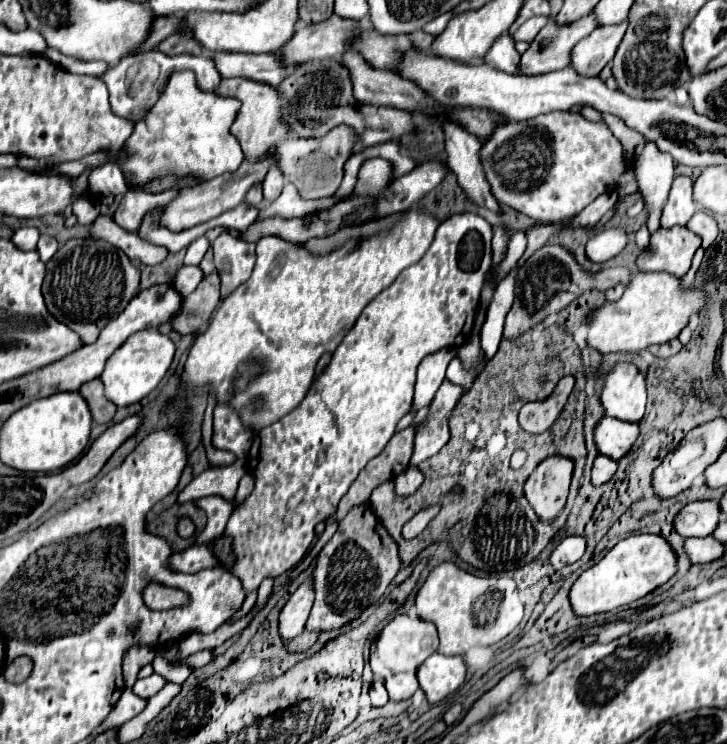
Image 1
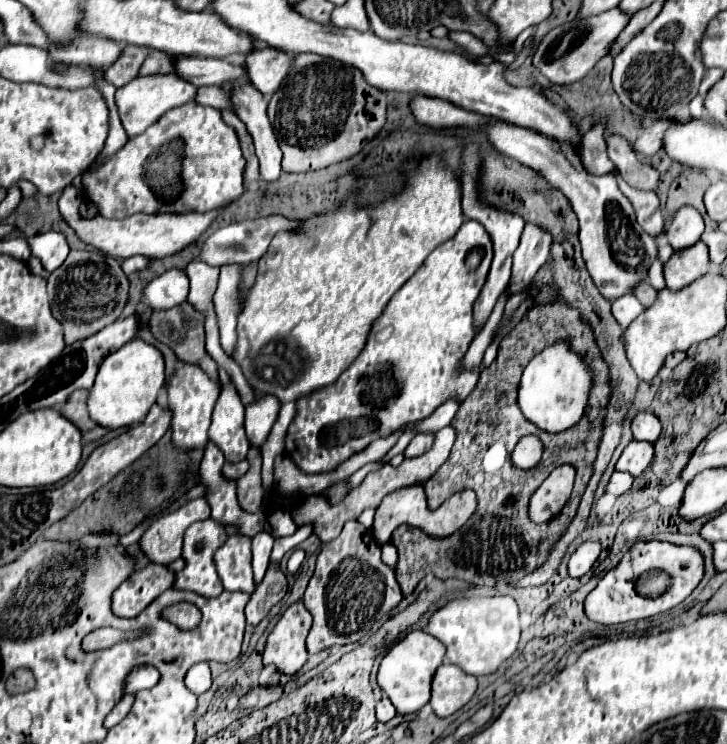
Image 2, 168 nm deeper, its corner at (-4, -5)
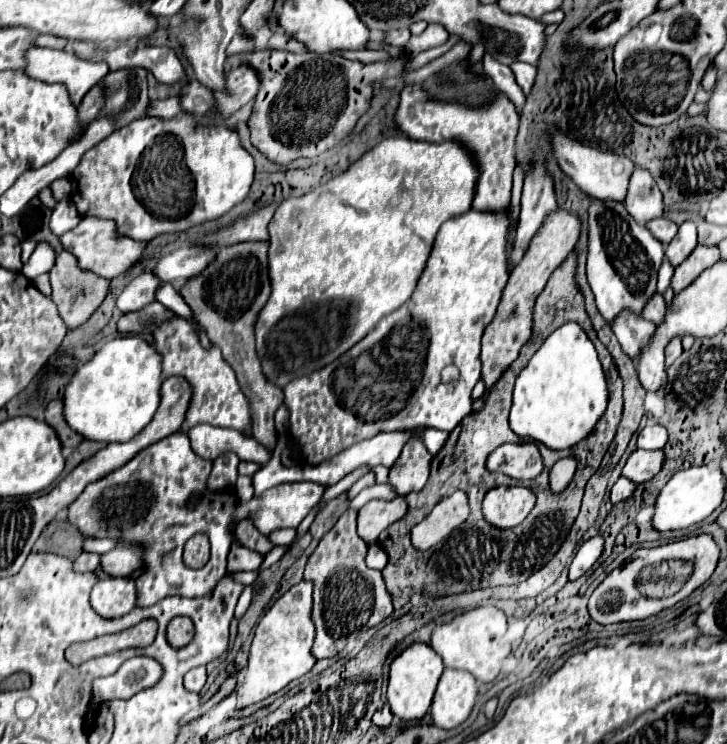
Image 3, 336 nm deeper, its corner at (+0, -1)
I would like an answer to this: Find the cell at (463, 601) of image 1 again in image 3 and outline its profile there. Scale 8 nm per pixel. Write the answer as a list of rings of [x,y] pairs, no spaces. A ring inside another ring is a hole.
[[[482,605],[462,615],[454,615],[448,623],[440,623],[432,631],[432,649],[444,659],[446,667],[464,669],[482,683],[492,683],[502,667],[502,661],[510,655],[510,641],[506,637],[508,619],[506,613],[494,605]]]

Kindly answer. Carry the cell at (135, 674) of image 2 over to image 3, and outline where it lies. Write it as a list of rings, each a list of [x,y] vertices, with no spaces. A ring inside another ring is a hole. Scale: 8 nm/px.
[[[132,657],[126,660],[114,675],[94,681],[94,703],[112,699],[130,699],[138,691],[152,687],[162,675],[158,663],[150,657]]]

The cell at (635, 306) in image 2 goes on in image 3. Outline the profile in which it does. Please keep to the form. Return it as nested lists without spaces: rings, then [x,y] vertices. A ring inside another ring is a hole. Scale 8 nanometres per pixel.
[[[622,309],[622,313],[618,313],[618,317],[614,317],[612,323],[612,331],[618,337],[624,353],[628,353],[634,361],[642,349],[646,335],[654,333],[654,329],[656,325],[652,321],[646,321],[632,309]]]

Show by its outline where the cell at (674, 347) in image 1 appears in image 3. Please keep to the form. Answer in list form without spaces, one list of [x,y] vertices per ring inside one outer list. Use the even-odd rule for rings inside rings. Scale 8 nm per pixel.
[[[672,339],[670,345],[666,347],[666,367],[670,367],[682,353],[682,345],[680,345],[680,339]]]

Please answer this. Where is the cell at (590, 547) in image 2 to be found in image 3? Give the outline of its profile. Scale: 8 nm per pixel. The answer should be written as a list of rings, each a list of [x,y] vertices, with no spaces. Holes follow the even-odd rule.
[[[600,535],[584,541],[580,545],[574,561],[570,563],[570,579],[582,577],[598,561],[598,557],[602,555],[602,549],[604,549],[604,539]]]

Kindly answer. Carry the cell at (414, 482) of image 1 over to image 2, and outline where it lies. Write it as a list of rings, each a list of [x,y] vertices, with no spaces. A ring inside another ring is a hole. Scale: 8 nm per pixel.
[[[420,485],[402,487],[402,489],[388,493],[382,499],[382,503],[378,505],[376,515],[374,515],[374,523],[372,523],[372,537],[374,537],[374,541],[378,541],[378,545],[384,545],[384,543],[388,543],[392,531],[400,525],[418,527],[418,529],[426,531],[428,537],[448,537],[454,531],[458,531],[472,517],[474,509],[476,509],[476,493],[472,489],[464,489],[464,491],[454,493],[440,507],[430,511],[426,507],[426,495]]]

